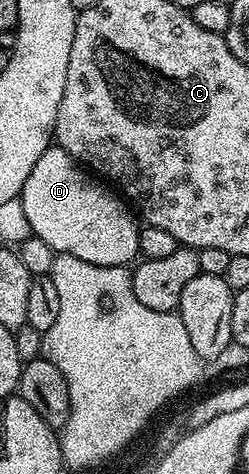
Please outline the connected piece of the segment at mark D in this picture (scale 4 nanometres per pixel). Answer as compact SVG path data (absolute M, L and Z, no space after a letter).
M53 144L38 156L19 200L32 234L46 240L57 254L78 256L78 260L99 266L128 266L140 254L142 226L129 203L93 177L61 146Z

